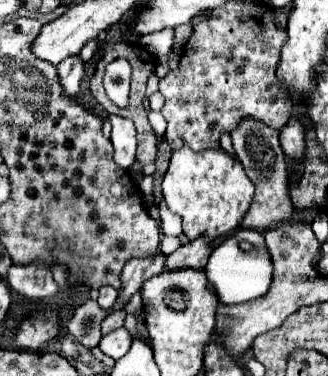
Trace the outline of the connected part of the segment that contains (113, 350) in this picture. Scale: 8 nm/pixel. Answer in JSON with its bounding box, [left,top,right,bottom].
[99,328,131,360]

